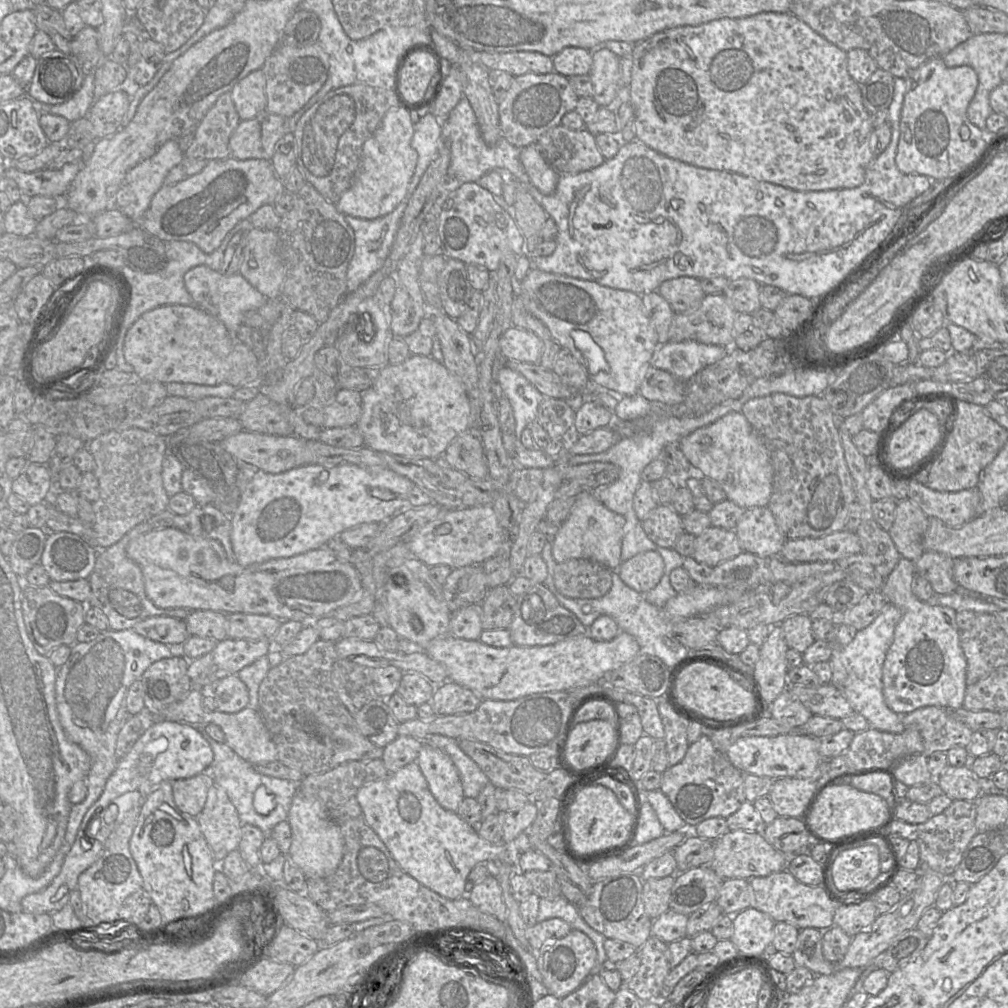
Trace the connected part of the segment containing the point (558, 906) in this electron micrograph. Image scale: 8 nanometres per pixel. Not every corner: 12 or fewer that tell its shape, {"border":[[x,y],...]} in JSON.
{"border":[[563,896],[540,898],[537,922],[564,920],[592,940],[597,957],[590,975],[608,959],[606,938],[591,928],[578,908]]}

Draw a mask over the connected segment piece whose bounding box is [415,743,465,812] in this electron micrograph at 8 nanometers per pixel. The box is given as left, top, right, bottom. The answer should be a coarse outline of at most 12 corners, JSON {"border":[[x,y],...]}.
{"border":[[423,743],[415,762],[438,804],[465,796],[451,758]]}

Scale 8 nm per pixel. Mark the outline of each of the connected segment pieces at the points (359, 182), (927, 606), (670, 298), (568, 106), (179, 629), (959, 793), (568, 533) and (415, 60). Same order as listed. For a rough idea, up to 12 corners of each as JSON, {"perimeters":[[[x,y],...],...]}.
{"perimeters":[[[386,112],[362,146],[338,211],[375,219],[398,206],[418,161],[410,112]],[[901,557],[880,589],[902,612],[882,667],[898,715],[963,707],[956,611],[921,601]],[[700,280],[664,281],[657,292],[675,313],[691,312],[705,297]],[[556,71],[514,77],[499,118],[507,141],[537,143],[579,97]],[[153,616],[132,628],[163,644],[183,644],[185,620]],[[950,766],[935,778],[953,800],[976,801],[985,791],[969,766]],[[591,490],[574,498],[554,560],[617,571],[625,518]],[[426,52],[406,61],[400,90],[410,103],[426,101],[437,64]]]}

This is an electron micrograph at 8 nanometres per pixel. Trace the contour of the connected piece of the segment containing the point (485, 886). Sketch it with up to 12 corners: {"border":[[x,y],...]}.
{"border":[[496,877],[470,892],[481,911],[506,923],[507,908]]}

